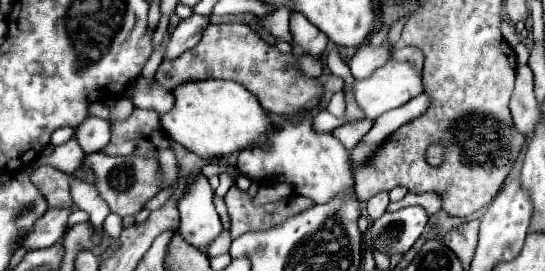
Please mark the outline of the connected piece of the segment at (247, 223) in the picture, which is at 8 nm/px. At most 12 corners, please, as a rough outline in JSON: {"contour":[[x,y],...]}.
{"contour":[[231,186],[231,238],[275,226],[313,202],[305,196],[257,206]]}

